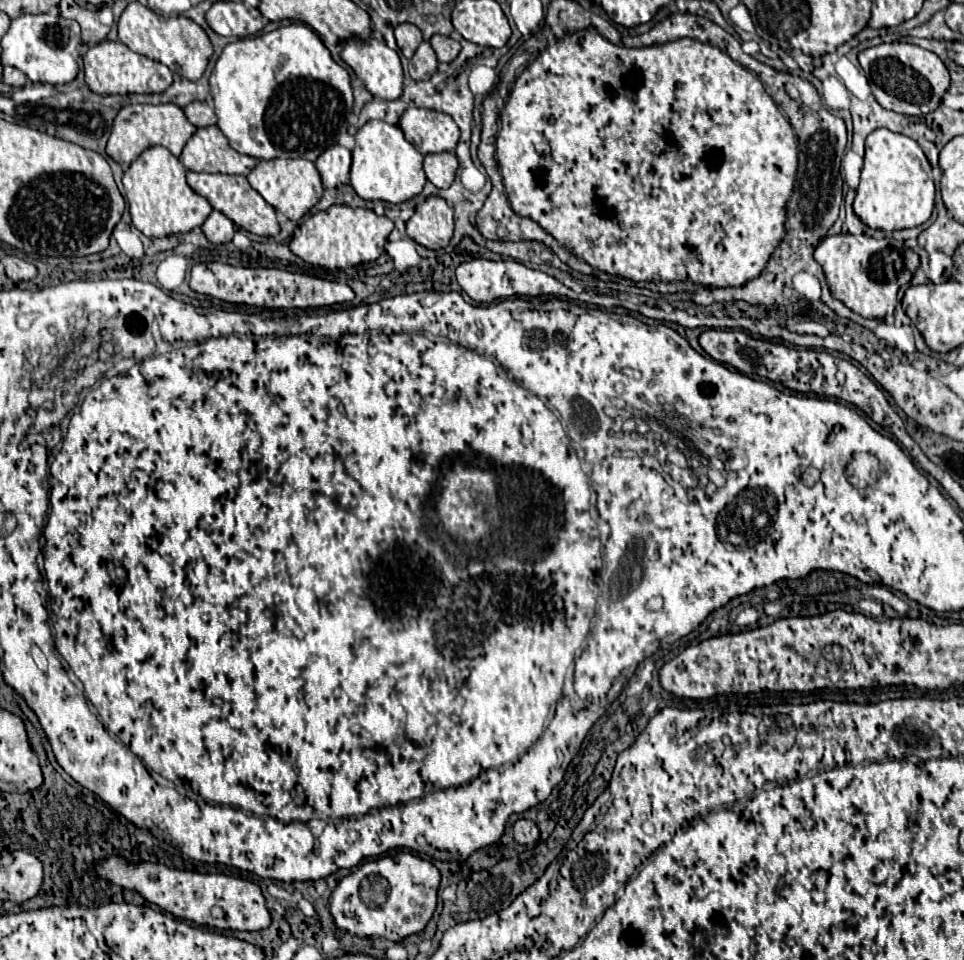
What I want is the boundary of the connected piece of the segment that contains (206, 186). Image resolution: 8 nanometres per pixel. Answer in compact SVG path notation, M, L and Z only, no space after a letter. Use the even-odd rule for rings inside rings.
M188 172L188 186L204 196L214 210L228 216L238 228L244 228L258 236L276 236L280 232L276 210L248 184L246 176L230 176L230 174L204 174L204 172Z

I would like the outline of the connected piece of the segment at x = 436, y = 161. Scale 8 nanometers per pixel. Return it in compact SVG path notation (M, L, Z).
M438 152L438 154L428 154L424 158L426 178L436 188L448 188L454 182L456 170L458 170L458 160L454 152Z

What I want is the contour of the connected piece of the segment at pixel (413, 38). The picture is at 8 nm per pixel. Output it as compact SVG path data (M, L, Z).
M400 24L400 26L396 26L396 42L398 42L398 48L402 50L402 54L406 58L412 58L412 54L416 52L416 48L422 42L422 32L414 24Z

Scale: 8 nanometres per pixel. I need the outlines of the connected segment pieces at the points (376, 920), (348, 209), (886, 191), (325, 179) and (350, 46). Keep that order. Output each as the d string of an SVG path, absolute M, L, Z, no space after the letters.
M396 852L364 862L356 872L338 882L330 896L330 914L334 924L358 938L388 938L402 942L404 938L422 932L434 910L436 892L440 886L438 868L410 852Z
M330 206L328 210L308 216L296 236L290 242L290 250L300 256L304 262L322 266L328 270L344 270L364 262L374 262L382 252L392 232L394 222L386 216L376 216L372 210L352 208L352 206Z
M878 128L866 138L864 168L854 200L854 212L864 224L882 232L920 226L934 210L934 194L932 168L916 140L888 128Z
M334 144L332 148L320 154L320 158L316 160L316 168L320 172L324 188L346 184L350 172L350 150L340 144Z
M374 36L368 40L350 38L340 52L340 58L354 70L354 74L364 82L364 86L372 92L372 96L382 100L396 100L402 94L402 66L398 54L386 46L384 40L376 40Z

